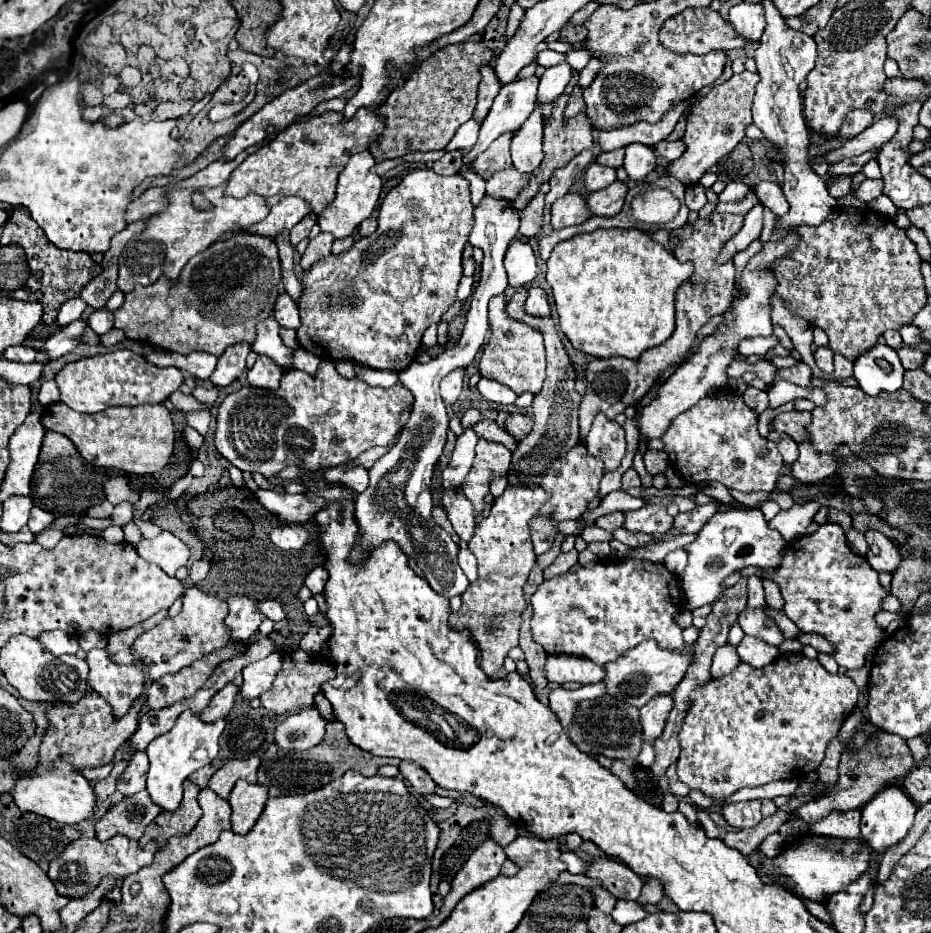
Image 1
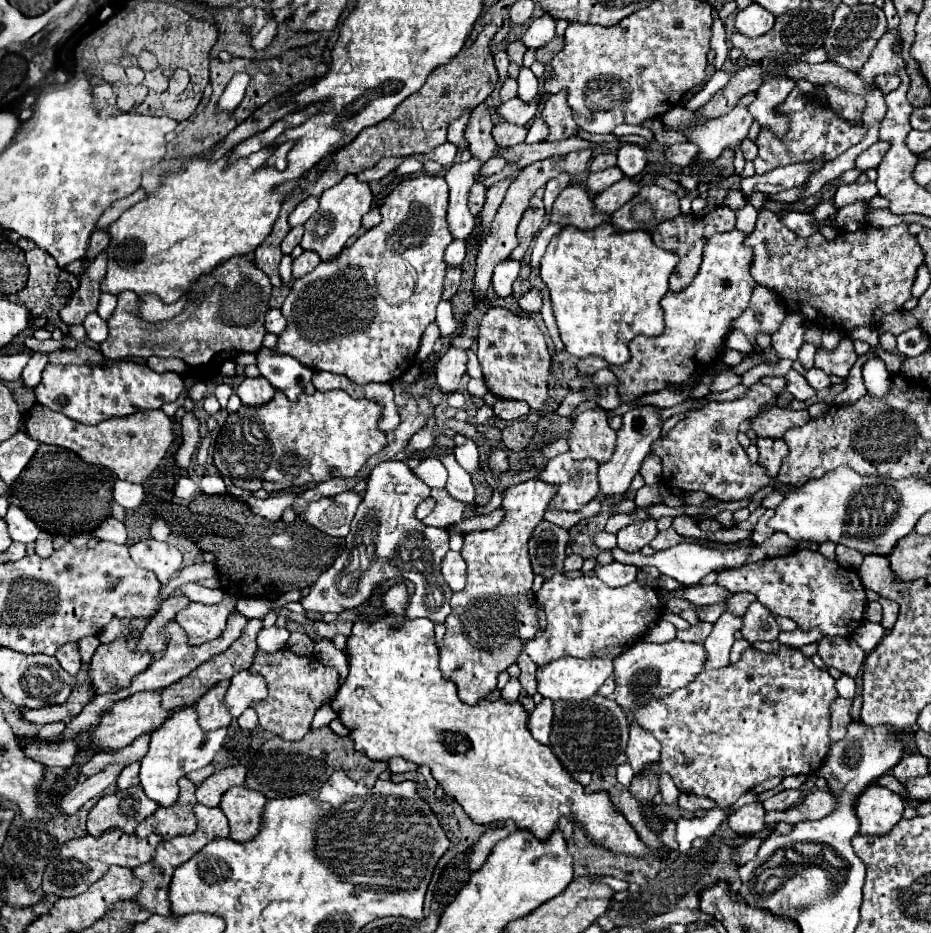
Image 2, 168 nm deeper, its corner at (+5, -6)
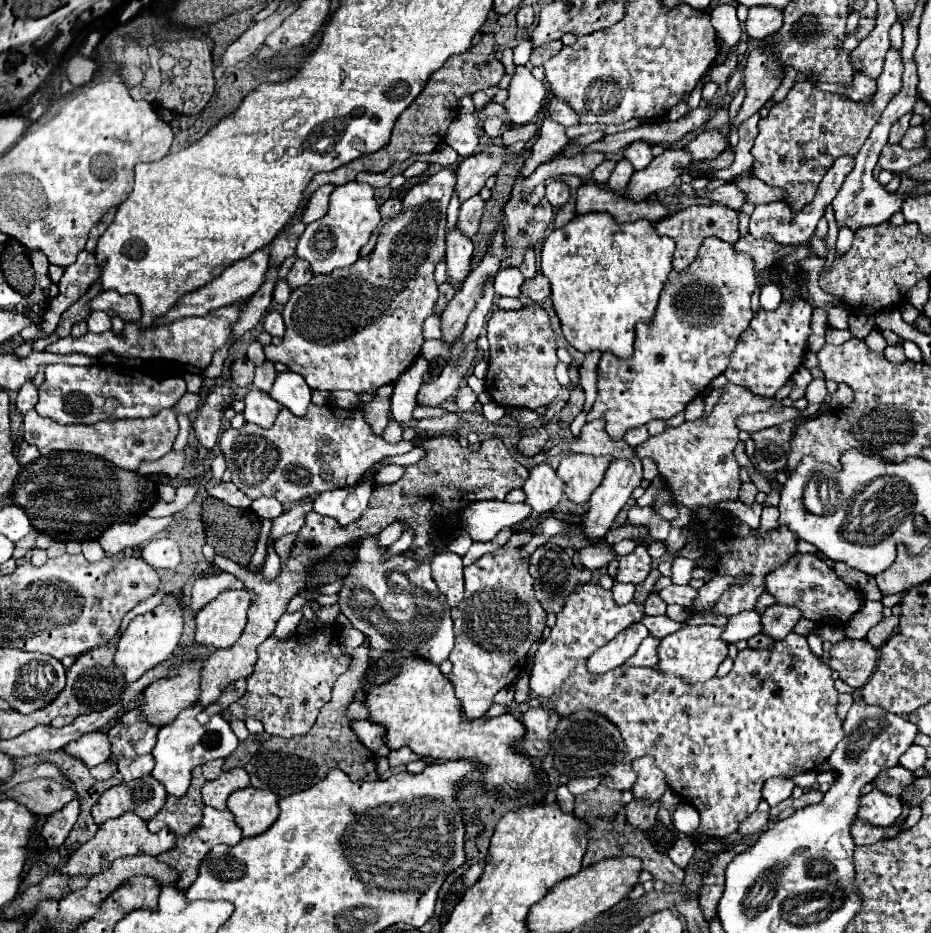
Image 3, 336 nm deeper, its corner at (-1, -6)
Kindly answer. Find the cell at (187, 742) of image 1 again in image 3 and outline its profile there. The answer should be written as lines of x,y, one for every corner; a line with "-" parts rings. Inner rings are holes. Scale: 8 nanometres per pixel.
194,704
192,708
186,708
182,714
178,714
174,722
162,726
158,732
158,742
152,750
152,754
156,758
156,766
152,770
152,776
156,780
160,780
166,788
166,792
174,794
176,798
186,794
186,790
190,786
192,768
204,764
204,762
216,760
216,758
228,758
238,746
236,734
232,732
230,724
222,716
214,716
208,724
202,726
196,720
196,714
200,710
202,710
202,706

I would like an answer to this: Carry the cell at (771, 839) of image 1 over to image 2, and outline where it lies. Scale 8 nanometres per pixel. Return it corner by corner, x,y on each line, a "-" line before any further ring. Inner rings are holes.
758,836
748,838
742,846
738,846
738,850
736,850
736,862
738,862
738,864
744,864
744,862
748,862
748,860
754,860
760,844
762,844
762,838
758,838

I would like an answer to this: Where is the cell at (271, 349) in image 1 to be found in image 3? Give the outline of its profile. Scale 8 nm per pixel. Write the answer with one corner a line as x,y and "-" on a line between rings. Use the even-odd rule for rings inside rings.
282,372
282,374
278,374
278,378
268,394
282,408
288,408
294,416
302,418
308,412
312,390
306,384
306,380
302,380
302,376
294,374
294,372

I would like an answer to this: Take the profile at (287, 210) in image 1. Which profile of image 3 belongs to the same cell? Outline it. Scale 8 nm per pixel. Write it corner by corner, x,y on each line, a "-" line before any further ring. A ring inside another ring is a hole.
326,184
326,186
318,188
318,190
312,194
312,198
310,198
310,202
308,202
308,208
306,208
304,216
302,216
302,222
304,222
304,224
316,222
318,218
322,218
322,216
328,212
328,198
330,198
330,194
332,194
334,188
336,188
334,184

